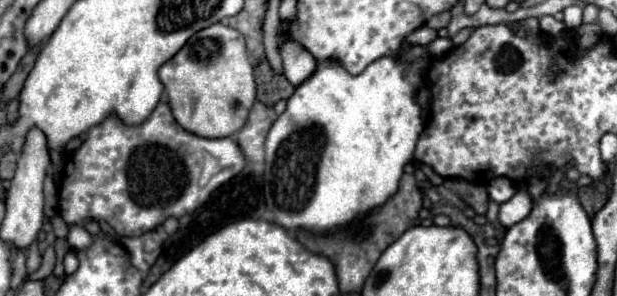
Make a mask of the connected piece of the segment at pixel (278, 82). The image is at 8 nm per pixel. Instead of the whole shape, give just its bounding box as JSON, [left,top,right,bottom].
[257,59,295,105]

